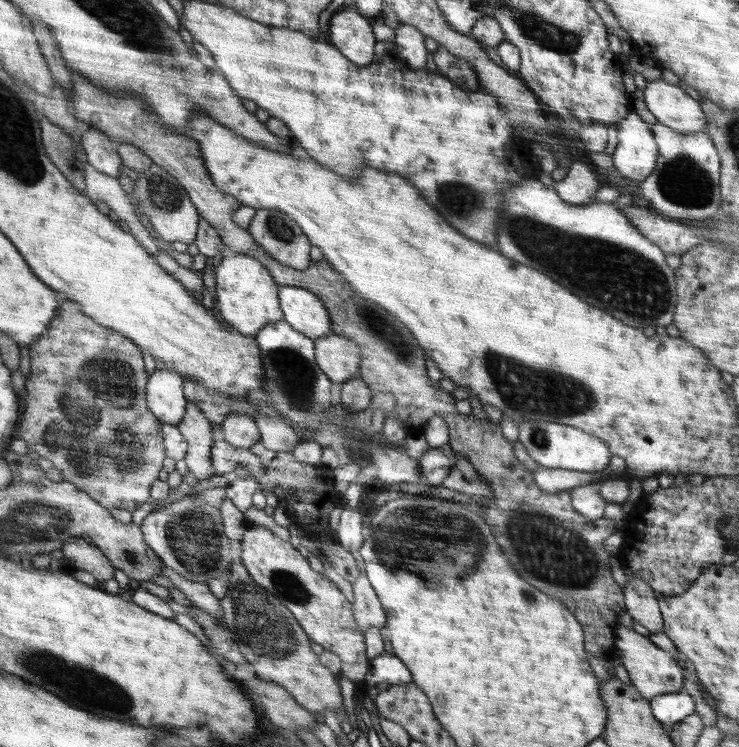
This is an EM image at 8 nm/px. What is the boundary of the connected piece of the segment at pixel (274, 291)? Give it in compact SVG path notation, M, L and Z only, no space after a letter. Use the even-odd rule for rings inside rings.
M240 253L224 257L215 269L215 277L217 305L223 319L240 334L254 337L263 326L283 320L279 305L280 285L255 258Z

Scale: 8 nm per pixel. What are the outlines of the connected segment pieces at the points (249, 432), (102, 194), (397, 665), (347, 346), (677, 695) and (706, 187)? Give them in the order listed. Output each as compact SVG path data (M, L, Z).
M230 413L221 424L224 441L232 447L250 449L260 443L260 433L252 416Z
M90 163L85 166L85 190L84 194L92 200L92 203L102 200L116 212L120 219L125 220L129 225L129 233L140 243L150 254L155 255L160 249L172 255L172 258L184 268L192 269L193 256L188 252L174 250L168 242L157 244L146 227L135 215L133 204L126 191L122 188L117 178L96 170Z
M383 651L370 661L370 670L364 678L368 686L375 686L380 682L388 682L391 685L412 683L411 672L396 655Z
M329 332L315 340L315 361L332 382L340 384L359 376L361 350L345 336Z
M683 688L678 692L655 696L649 703L654 718L667 729L695 712L694 699Z
M660 122L652 125L652 134L657 146L656 166L639 183L639 194L665 218L690 223L719 216L723 201L719 187L721 162L712 139L704 131L679 133Z

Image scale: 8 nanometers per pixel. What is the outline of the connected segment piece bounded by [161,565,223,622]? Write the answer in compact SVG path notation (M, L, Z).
M162 565L161 570L162 575L168 578L182 594L185 594L192 605L196 605L209 615L223 622L223 609L221 608L219 599L211 593L206 583L190 582L190 580L186 580L184 576L179 576L166 565Z

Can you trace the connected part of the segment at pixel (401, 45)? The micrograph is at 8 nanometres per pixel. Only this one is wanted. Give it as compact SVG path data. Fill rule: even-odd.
M402 23L395 30L393 42L396 45L397 60L402 60L410 68L421 69L426 67L428 53L432 46L427 38L420 34L414 26Z

